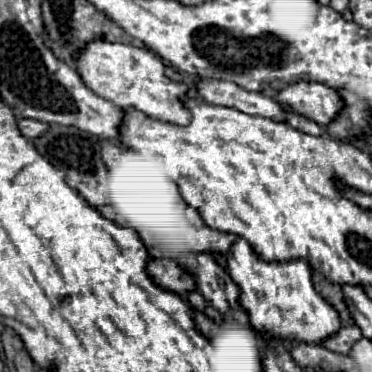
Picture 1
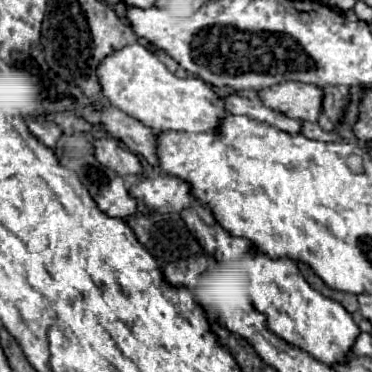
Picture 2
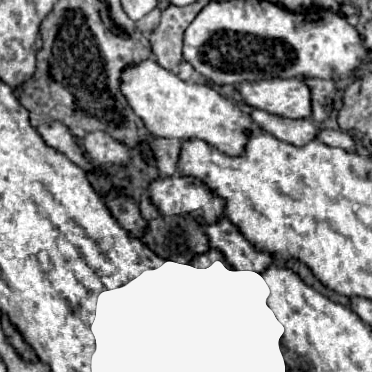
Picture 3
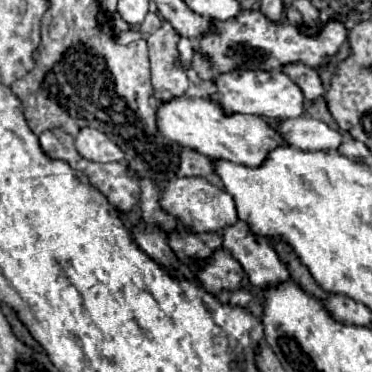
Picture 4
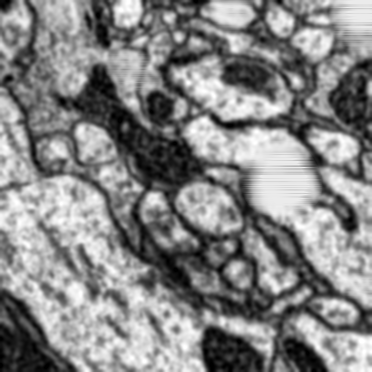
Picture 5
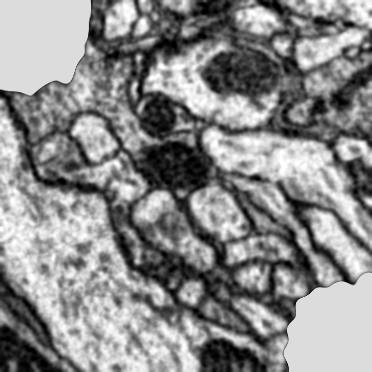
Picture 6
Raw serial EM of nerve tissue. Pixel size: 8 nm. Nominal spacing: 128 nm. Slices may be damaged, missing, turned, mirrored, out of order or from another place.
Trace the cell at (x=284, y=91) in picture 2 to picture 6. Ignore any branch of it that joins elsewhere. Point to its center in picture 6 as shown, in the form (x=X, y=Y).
(x=233, y=88)

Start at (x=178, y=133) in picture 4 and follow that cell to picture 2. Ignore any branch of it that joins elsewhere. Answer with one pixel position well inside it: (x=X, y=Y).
(x=133, y=80)

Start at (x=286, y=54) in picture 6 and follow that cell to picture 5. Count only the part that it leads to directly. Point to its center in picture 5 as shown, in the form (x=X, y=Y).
(x=282, y=24)

